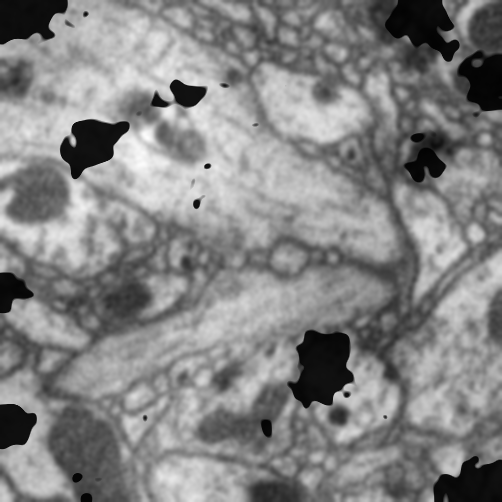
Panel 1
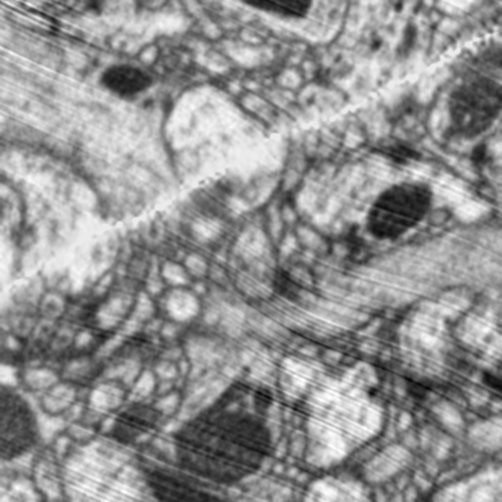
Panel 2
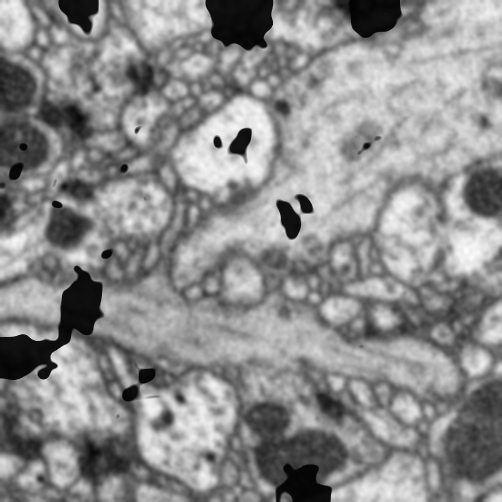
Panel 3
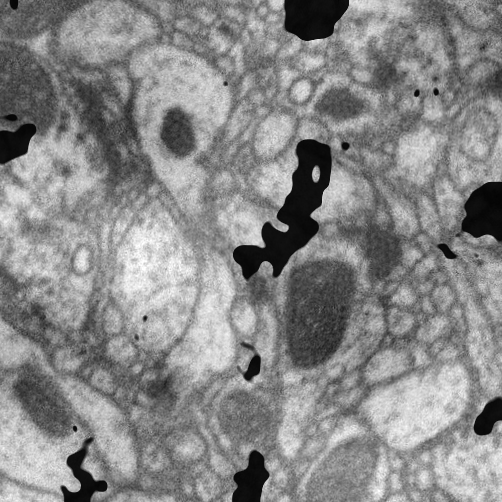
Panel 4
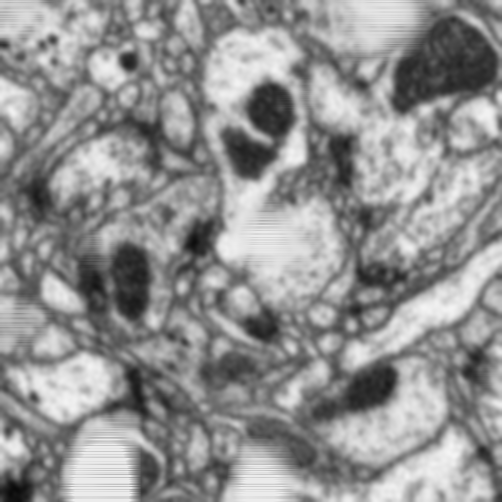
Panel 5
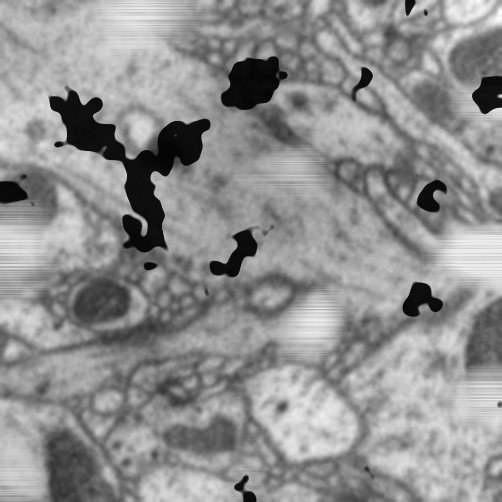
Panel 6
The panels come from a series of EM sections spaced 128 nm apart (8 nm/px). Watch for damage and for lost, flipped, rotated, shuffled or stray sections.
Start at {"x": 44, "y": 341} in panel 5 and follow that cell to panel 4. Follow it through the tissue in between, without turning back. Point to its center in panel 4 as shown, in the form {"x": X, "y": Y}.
{"x": 385, "y": 364}

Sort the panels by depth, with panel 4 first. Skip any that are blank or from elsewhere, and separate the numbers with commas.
4, 5, 2, 3, 1, 6

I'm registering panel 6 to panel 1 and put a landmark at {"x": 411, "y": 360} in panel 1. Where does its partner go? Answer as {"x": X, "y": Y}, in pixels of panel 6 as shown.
{"x": 391, "y": 390}

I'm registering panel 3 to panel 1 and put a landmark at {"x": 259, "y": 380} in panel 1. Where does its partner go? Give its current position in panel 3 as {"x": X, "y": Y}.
{"x": 290, "y": 413}

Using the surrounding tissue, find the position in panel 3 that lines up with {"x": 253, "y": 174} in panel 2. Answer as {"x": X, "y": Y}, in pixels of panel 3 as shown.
{"x": 225, "y": 190}

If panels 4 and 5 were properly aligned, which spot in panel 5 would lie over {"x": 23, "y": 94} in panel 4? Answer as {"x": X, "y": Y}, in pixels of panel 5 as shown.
{"x": 429, "y": 66}

